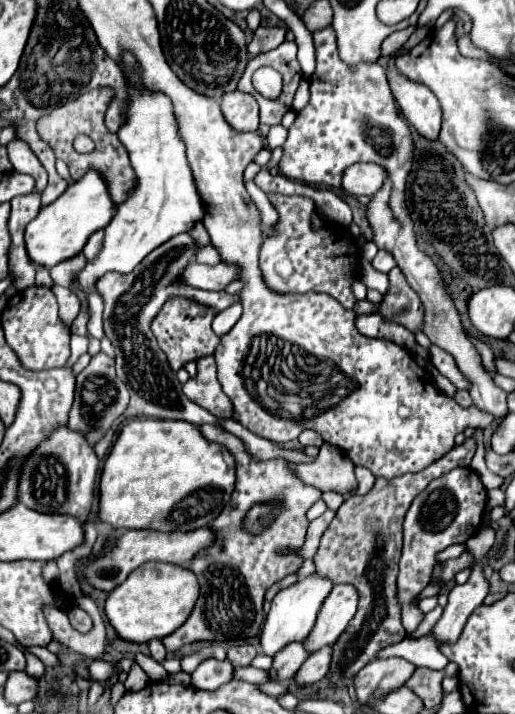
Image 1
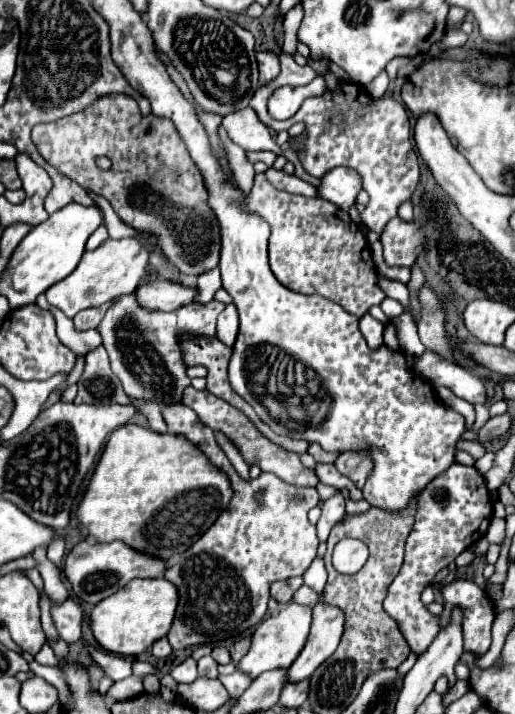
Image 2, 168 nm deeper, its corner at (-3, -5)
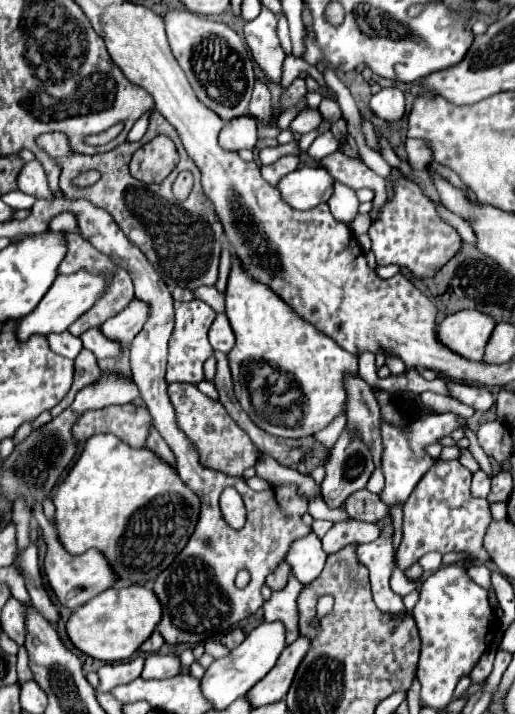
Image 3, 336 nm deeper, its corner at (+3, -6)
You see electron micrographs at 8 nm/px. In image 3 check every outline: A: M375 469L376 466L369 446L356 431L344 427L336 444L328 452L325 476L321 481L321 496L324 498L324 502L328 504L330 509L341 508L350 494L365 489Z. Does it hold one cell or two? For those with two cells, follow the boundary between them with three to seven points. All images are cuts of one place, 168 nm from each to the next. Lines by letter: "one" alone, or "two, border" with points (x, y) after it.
A: one

